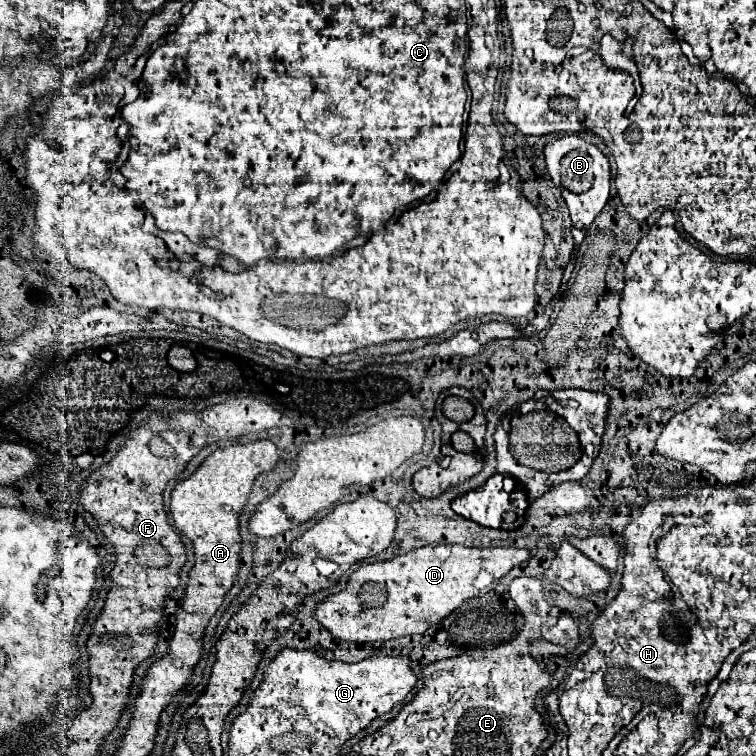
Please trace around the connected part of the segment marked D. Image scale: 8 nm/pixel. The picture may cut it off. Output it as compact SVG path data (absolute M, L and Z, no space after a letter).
M459 544L417 548L387 562L363 564L351 574L343 592L317 606L315 616L335 638L349 642L419 634L457 610L461 602L489 592L493 582L531 556L529 550L519 548L465 548Z

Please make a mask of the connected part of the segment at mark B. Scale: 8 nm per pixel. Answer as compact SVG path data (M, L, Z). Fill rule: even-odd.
M569 134L569 136L557 138L545 146L545 162L547 162L547 170L551 174L553 184L559 186L559 190L565 198L573 226L579 230L587 230L589 224L597 218L597 214L603 210L603 206L609 200L611 168L609 168L607 156L595 144L589 144L583 138ZM573 192L581 192L581 194L573 194Z

